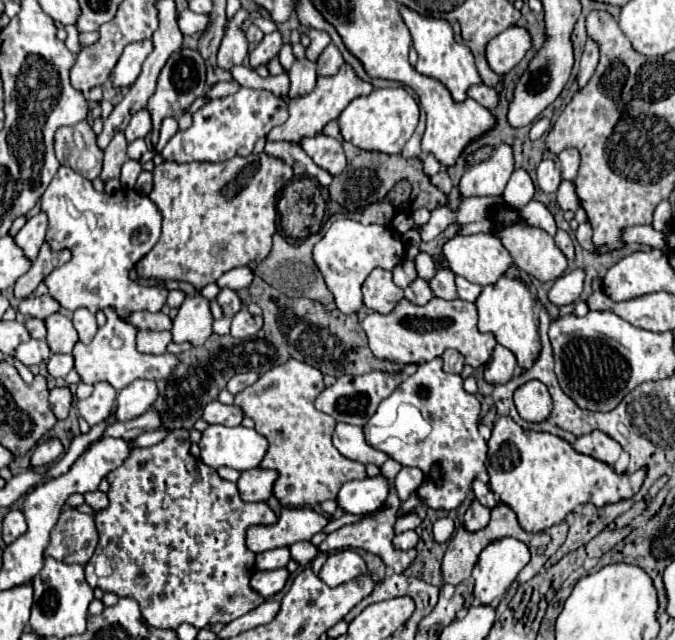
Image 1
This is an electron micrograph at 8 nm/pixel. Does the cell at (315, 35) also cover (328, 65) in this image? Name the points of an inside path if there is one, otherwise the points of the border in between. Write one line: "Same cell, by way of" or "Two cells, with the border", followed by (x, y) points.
Two cells, with the border (316, 62), (318, 60), (318, 57), (322, 54), (322, 51), (324, 51), (324, 49), (331, 42)

